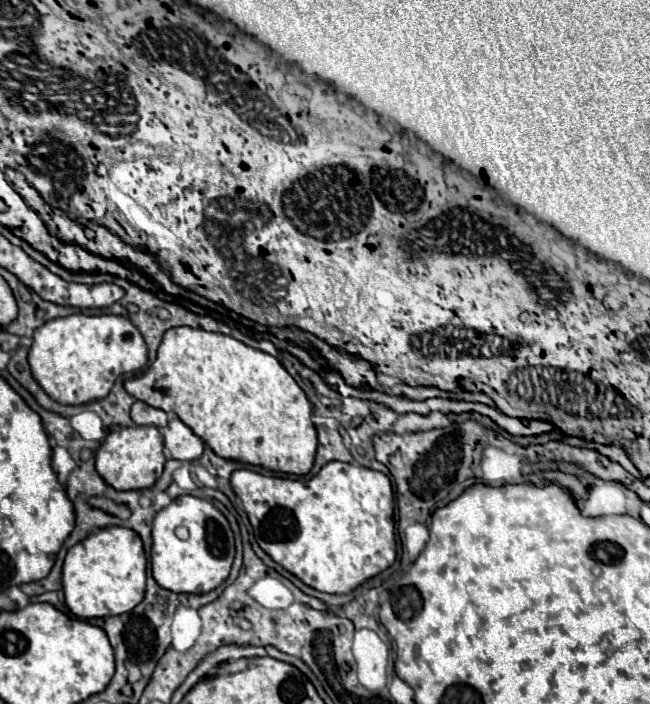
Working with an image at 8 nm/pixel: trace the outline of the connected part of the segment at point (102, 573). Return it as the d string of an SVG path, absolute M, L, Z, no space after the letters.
M105 527L93 531L85 541L73 545L63 563L63 593L67 609L79 619L99 619L135 609L145 595L147 559L141 537L127 527Z

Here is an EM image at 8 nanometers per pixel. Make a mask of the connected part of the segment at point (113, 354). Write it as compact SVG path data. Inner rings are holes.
M75 313L69 317L59 317L47 321L41 329L33 333L33 345L29 349L29 365L35 381L43 387L43 391L63 403L63 405L85 405L91 401L99 401L107 397L115 379L123 373L133 373L147 363L147 345L139 333L139 329L127 319L119 315L93 315L87 317L83 313Z

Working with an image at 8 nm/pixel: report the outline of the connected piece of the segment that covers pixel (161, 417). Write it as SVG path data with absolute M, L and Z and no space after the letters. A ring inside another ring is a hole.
M135 401L131 407L131 419L135 425L153 425L153 427L165 427L169 421L169 415L161 409L149 407L143 401Z

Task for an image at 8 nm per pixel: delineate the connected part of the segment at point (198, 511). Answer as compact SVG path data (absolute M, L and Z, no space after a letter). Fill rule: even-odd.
M183 495L161 509L153 519L153 549L151 549L151 569L153 579L173 593L193 593L203 595L217 589L229 575L235 557L233 531L229 521L219 509L209 501ZM177 527L189 529L189 539L179 539L175 535Z

